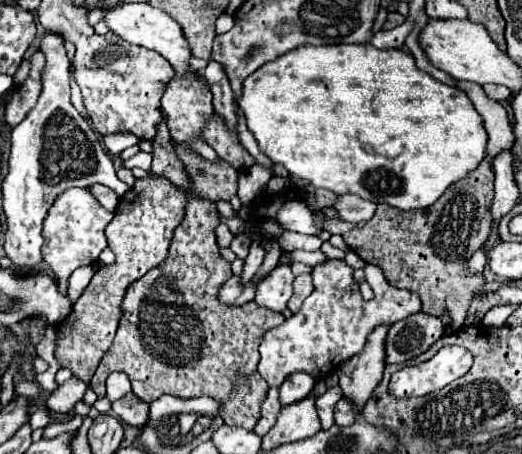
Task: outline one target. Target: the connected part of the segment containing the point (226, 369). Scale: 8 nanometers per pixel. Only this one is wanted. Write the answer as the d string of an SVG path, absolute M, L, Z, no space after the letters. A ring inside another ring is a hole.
M189 196L185 218L175 230L167 260L157 268L153 268L151 272L147 272L135 284L131 284L123 300L123 318L119 322L119 330L113 340L113 346L103 356L103 360L99 362L89 382L93 392L99 398L105 396L105 380L109 372L119 370L129 376L133 384L133 394L147 404L157 400L163 394L171 394L177 398L211 396L221 402L219 414L225 420L225 424L247 428L247 430L255 428L261 416L261 404L265 402L269 392L267 380L263 380L263 376L257 370L259 344L267 330L285 322L285 316L279 312L267 310L263 306L257 306L255 302L247 302L243 306L227 306L219 300L221 286L225 284L225 280L233 276L231 262L227 262L219 254L217 236L215 236L215 228L219 224L221 224L221 216L215 204Z

